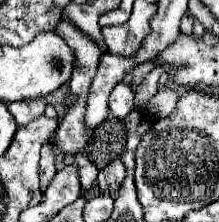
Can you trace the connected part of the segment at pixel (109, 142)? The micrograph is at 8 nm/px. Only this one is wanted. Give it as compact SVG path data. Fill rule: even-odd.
M107 117L101 125L93 129L85 155L97 169L103 169L109 165L109 161L121 157L123 151L125 151L125 123L119 121L117 117Z

